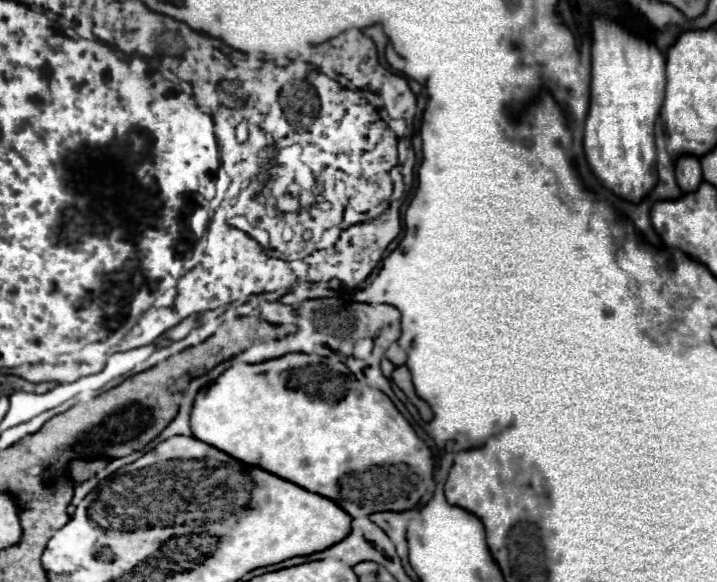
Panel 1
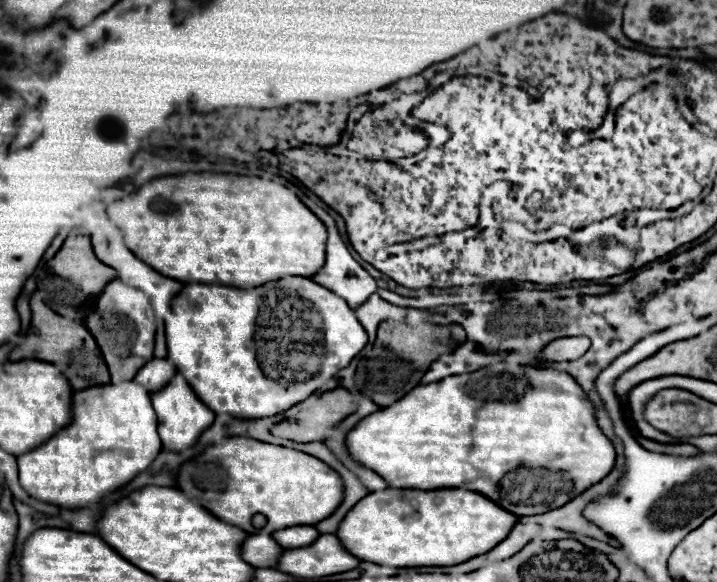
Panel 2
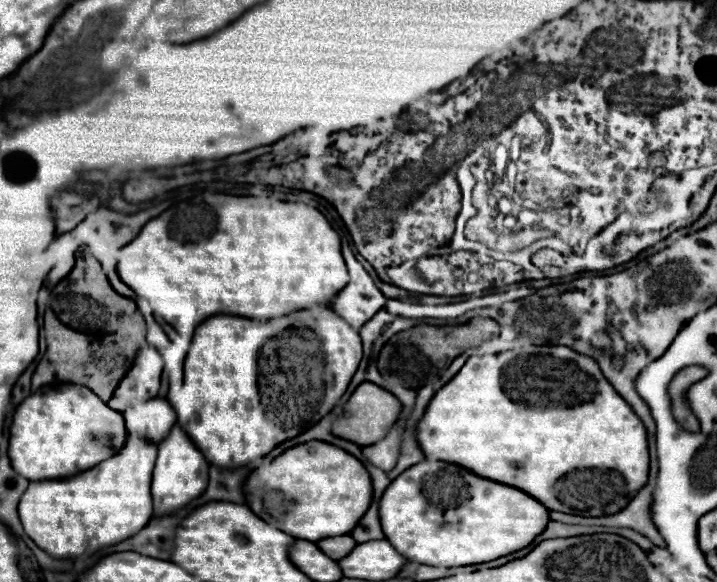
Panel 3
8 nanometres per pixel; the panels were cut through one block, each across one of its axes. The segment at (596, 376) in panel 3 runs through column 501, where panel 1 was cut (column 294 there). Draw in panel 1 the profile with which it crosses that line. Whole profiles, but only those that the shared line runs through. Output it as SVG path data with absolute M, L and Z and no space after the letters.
M284 354L280 358L274 360L266 360L262 364L238 364L228 368L218 380L214 380L212 384L204 386L194 400L194 408L190 414L190 428L194 438L198 438L200 442L210 442L210 446L218 446L218 450L226 450L226 454L230 454L232 458L244 462L244 464L252 464L252 466L260 466L264 470L270 470L272 474L286 478L310 492L322 494L330 500L334 500L342 510L346 510L352 518L358 516L368 516L374 512L406 512L406 510L414 510L420 504L420 498L426 494L426 490L432 486L432 470L434 470L434 462L432 462L432 450L426 446L426 442L416 436L416 432L412 430L412 426L408 424L408 420L396 410L396 406L392 404L392 400L370 386L360 384L354 374L346 368L346 364L342 362L332 362L330 358L322 358L322 356L314 356L314 354Z

